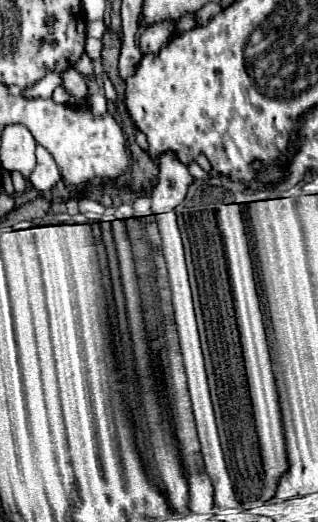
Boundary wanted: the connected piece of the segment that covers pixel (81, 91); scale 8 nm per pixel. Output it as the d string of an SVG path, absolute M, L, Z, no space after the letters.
M74 67L66 69L66 73L62 73L60 77L62 77L60 87L64 87L70 95L76 95L76 97L86 97L86 95L88 95L88 85L86 85L86 81L82 79L82 75L76 73Z

